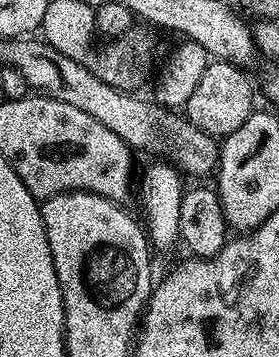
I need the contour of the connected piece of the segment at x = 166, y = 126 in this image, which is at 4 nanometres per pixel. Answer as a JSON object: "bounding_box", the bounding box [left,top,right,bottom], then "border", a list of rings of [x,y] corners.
{"bounding_box":[53,62,219,175],"border":[[[76,62],[69,64],[69,94],[56,94],[53,98],[63,100],[63,104],[80,108],[82,112],[87,112],[87,116],[95,116],[95,120],[99,120],[103,128],[111,128],[111,132],[115,132],[115,136],[122,138],[126,146],[134,151],[145,150],[153,145],[161,146],[165,142],[166,148],[169,149],[168,157],[186,175],[212,175],[219,157],[219,146],[215,139],[207,132],[195,128],[195,124],[191,124],[189,119],[180,113],[165,109],[148,97],[137,97],[141,96],[111,88],[111,84],[99,80],[99,76],[88,70],[83,62]]]}

